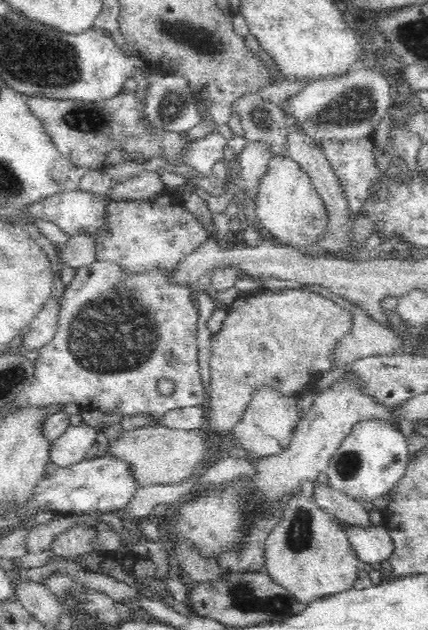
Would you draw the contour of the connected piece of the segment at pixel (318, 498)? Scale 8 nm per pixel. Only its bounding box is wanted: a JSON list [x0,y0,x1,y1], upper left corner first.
[315,483,373,527]

